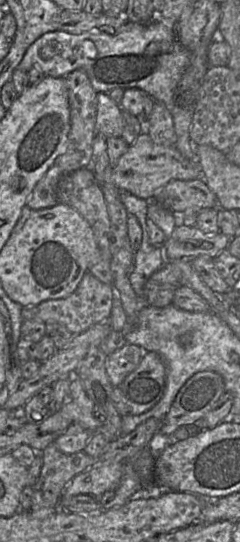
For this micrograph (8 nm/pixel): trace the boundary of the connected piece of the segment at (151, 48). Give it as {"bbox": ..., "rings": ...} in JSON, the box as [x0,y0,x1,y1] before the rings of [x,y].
{"bbox":[17,17,196,159],"rings":[[[157,17],[149,23],[126,21],[115,30],[114,34],[101,30],[92,30],[81,34],[71,34],[60,30],[47,32],[29,46],[17,68],[28,72],[34,65],[37,65],[45,76],[54,78],[66,77],[73,71],[82,69],[86,72],[92,87],[97,93],[109,93],[115,88],[137,88],[149,94],[155,102],[162,102],[173,117],[174,146],[185,158],[196,159],[196,147],[189,136],[194,109],[183,109],[176,102],[177,86],[189,64],[189,53],[180,43],[175,33],[175,27]]]}

